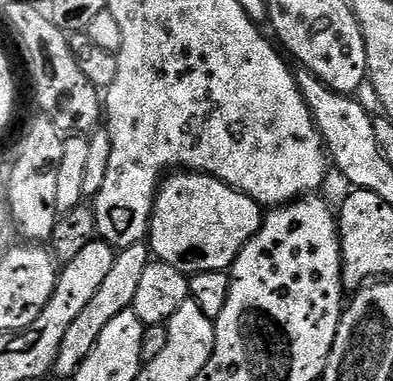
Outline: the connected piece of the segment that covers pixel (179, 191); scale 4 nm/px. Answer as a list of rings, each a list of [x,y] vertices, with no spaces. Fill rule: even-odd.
[[[174,173],[159,186],[158,194],[154,196],[152,210],[148,215],[148,246],[152,252],[153,258],[157,260],[157,262],[172,265],[177,271],[182,272],[182,274],[187,277],[191,275],[207,275],[213,271],[229,272],[236,261],[236,257],[244,249],[244,245],[248,245],[250,238],[262,227],[263,218],[263,208],[256,200],[248,198],[246,194],[242,191],[238,191],[234,187],[229,187],[227,183],[221,183],[221,181],[215,179],[213,175],[204,175],[201,173]]]

